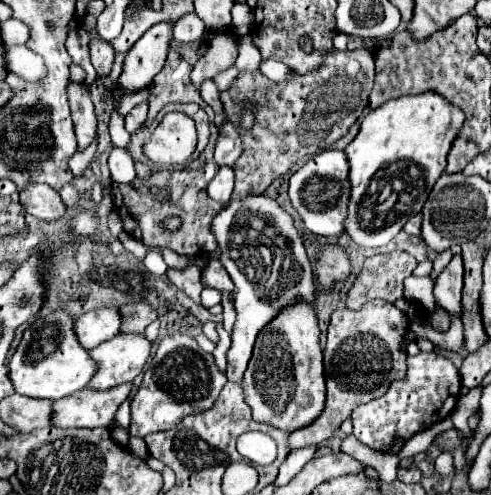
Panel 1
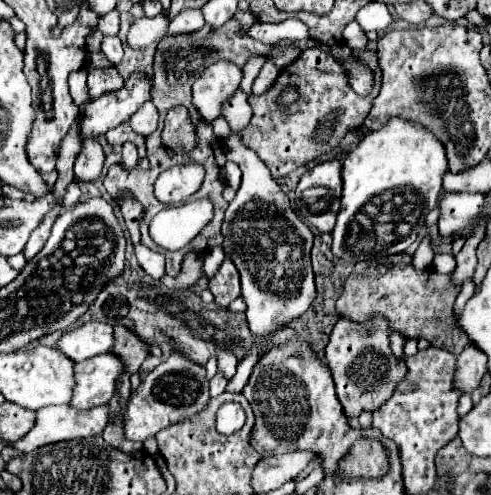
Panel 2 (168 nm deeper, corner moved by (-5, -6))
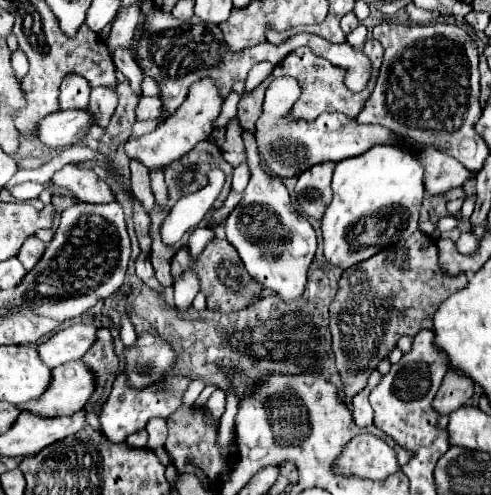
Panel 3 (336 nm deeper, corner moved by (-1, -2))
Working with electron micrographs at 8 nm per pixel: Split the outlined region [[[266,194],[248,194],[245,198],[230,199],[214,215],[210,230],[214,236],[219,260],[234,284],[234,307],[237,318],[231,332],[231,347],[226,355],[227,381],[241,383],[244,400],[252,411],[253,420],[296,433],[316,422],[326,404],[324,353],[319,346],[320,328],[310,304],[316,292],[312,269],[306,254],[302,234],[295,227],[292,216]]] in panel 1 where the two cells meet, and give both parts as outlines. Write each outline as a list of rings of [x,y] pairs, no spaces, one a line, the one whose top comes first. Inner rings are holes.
[[[248,194],[245,198],[230,199],[214,215],[210,222],[210,230],[214,236],[219,260],[227,270],[234,284],[234,307],[237,318],[231,332],[231,347],[226,355],[227,381],[241,383],[244,373],[252,355],[252,350],[257,337],[265,326],[281,313],[281,310],[297,305],[297,302],[311,302],[316,292],[317,280],[313,282],[315,270],[312,269],[309,257],[306,254],[302,234],[295,227],[292,216],[278,203],[279,199],[273,199],[266,194]]]
[[[300,301],[291,308],[281,310],[264,330],[252,350],[252,355],[241,381],[244,400],[252,411],[253,420],[282,430],[282,433],[296,433],[316,422],[321,417],[326,404],[326,377],[324,373],[324,353],[319,346],[320,328],[308,302]]]

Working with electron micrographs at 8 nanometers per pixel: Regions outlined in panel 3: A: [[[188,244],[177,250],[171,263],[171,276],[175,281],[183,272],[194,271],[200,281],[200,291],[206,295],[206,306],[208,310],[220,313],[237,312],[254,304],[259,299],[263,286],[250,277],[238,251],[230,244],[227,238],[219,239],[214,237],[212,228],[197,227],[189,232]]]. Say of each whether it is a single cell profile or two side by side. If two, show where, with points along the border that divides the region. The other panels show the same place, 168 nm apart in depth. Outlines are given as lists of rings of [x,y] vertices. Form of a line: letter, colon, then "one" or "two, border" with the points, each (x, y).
A: two, border (214, 238), (199, 254), (192, 255), (188, 251), (187, 245)

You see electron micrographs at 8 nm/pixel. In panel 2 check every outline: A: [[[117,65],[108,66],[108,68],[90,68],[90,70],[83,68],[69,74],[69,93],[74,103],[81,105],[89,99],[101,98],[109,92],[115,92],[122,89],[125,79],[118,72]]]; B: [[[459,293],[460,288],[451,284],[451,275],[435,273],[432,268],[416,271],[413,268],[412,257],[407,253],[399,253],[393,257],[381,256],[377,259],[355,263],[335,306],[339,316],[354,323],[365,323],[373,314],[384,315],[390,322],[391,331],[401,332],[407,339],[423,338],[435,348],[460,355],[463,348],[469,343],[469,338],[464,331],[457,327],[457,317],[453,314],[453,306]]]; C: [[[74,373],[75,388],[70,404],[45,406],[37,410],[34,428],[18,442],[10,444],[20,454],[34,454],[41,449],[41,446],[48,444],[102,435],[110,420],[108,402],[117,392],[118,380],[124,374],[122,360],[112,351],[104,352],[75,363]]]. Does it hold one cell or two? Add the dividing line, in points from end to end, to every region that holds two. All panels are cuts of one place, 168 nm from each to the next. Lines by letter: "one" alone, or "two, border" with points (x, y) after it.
A: two, border (87, 69), (86, 84), (91, 98)
B: one
C: two, border (107, 404), (87, 409), (69, 406)

